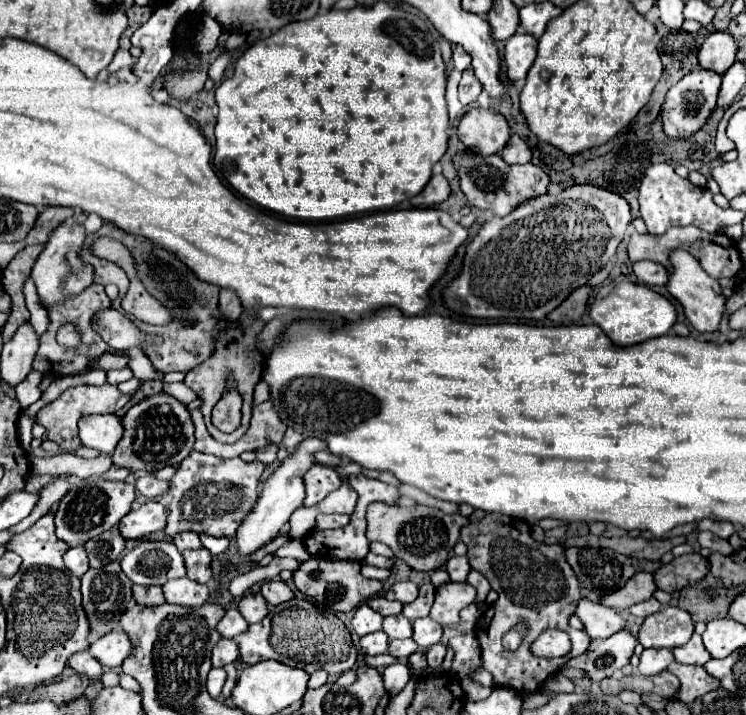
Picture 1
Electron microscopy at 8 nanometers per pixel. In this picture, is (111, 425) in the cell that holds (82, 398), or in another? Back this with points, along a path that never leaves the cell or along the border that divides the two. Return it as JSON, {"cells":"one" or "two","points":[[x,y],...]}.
{"cells":"two","points":[[82,445],[82,441],[80,441],[80,434],[79,429],[77,428],[77,424],[83,416],[91,414],[116,414]]}

